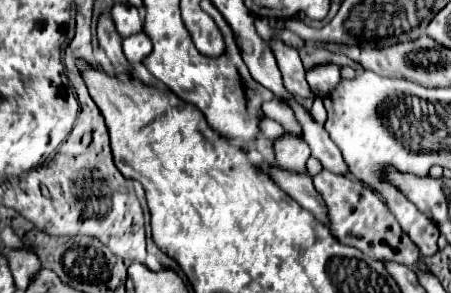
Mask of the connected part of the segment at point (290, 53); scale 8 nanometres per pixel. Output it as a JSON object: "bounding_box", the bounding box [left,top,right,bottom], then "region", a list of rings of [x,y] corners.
{"bounding_box":[269,39,313,100],"region":[[[275,39],[269,43],[272,52],[275,52],[279,70],[283,74],[283,82],[285,82],[285,90],[291,90],[293,96],[299,96],[303,100],[313,98],[313,92],[305,80],[305,68],[303,62],[299,58],[299,52],[291,46],[285,46],[283,42]]]}

